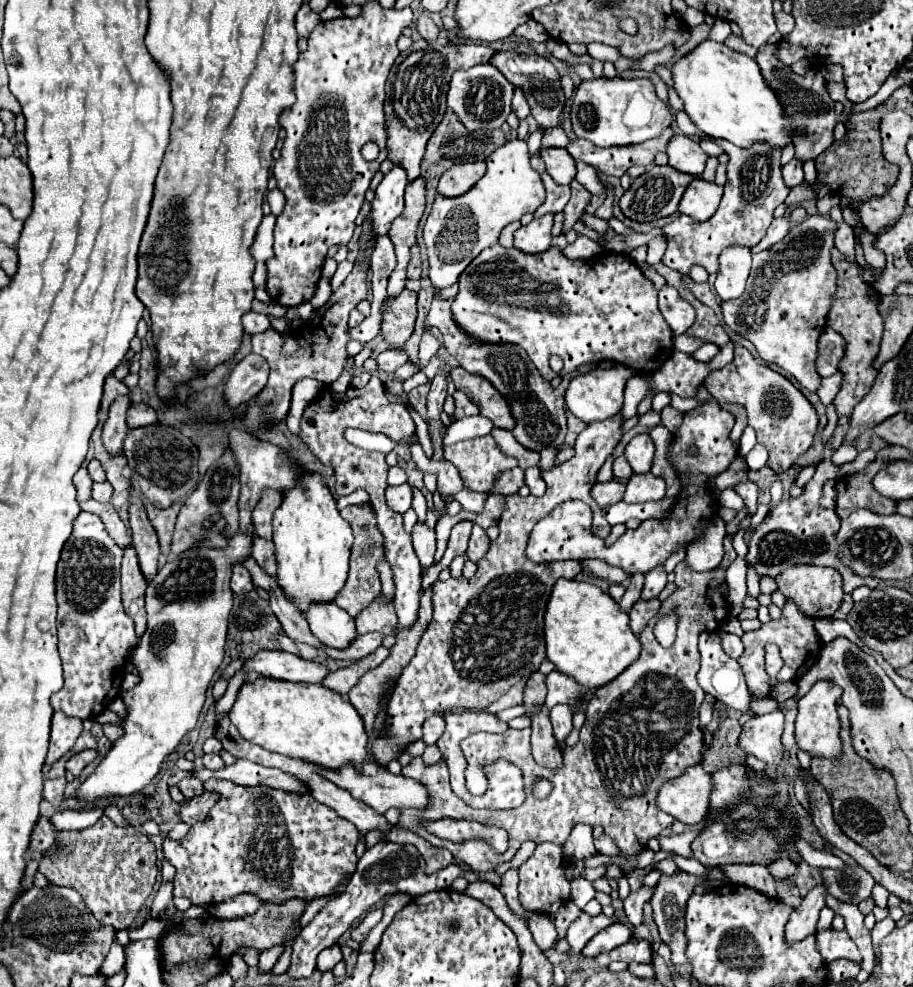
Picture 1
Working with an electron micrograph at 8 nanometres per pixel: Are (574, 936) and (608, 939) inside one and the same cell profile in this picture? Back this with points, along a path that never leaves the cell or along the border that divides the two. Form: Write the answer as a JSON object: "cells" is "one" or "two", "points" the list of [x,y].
{"cells":"two","points":[[580,954],[591,938],[596,937],[598,933],[601,933],[601,930],[608,929],[609,926],[615,925],[618,921]]}

